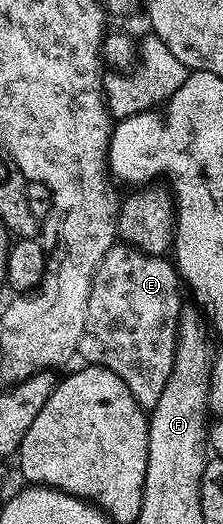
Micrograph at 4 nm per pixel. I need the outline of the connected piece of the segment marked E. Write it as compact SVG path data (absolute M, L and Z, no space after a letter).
M113 245L109 248L92 275L86 325L78 352L85 364L118 373L118 377L126 381L126 389L130 389L132 396L145 409L151 409L158 397L162 397L162 389L166 389L166 381L174 365L176 329L180 326L182 280L175 266L166 260L164 255L148 255L131 245Z

